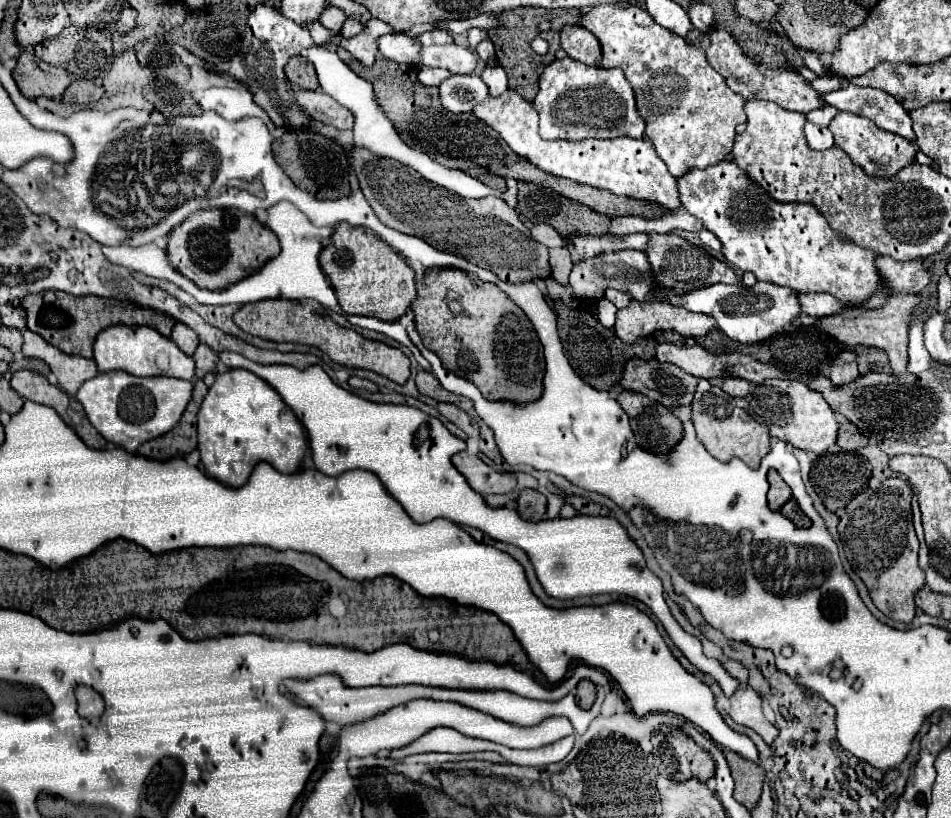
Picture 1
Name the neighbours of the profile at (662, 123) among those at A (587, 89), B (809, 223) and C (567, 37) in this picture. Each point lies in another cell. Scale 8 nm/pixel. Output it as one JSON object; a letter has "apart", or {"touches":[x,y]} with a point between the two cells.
{"A":{"touches":[633,94]},"B":{"touches":[701,168]},"C":{"touches":[597,38]}}

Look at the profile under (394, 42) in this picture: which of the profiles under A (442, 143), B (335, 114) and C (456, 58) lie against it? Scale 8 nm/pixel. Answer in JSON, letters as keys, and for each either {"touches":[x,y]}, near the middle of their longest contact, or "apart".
{"A":{"touches":[395,61]},"B":"apart","C":{"touches":[419,56]}}

